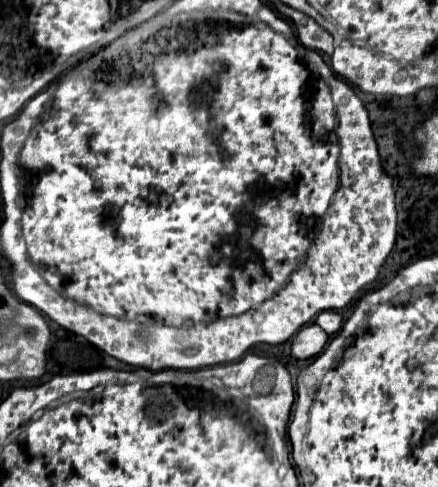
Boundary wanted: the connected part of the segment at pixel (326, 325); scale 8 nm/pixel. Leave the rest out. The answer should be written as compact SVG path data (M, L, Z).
M321 311L321 313L317 315L315 323L317 323L319 327L323 327L325 333L333 335L333 333L337 333L337 331L341 329L341 315L335 313L335 311Z

